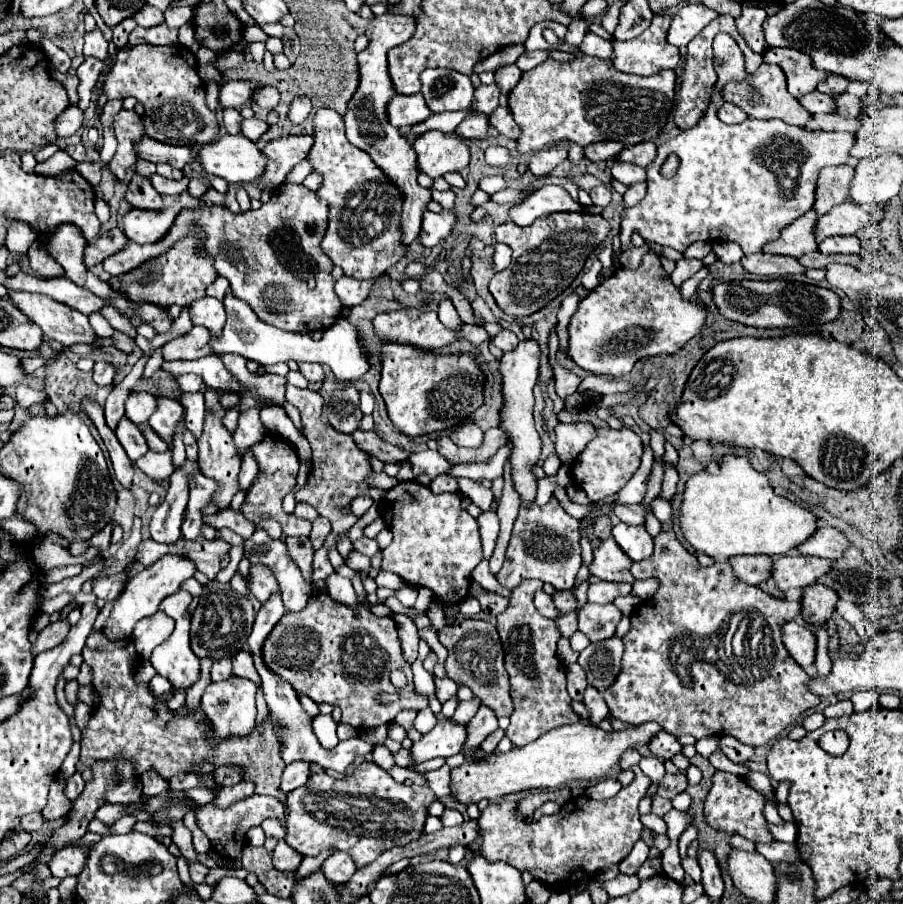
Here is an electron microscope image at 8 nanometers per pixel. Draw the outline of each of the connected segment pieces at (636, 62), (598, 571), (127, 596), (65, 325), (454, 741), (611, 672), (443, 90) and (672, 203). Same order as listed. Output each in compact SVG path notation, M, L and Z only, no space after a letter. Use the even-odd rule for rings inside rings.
M654 16L652 24L634 40L618 42L612 40L612 64L616 70L638 76L654 76L666 68L678 68L682 64L680 50L668 46L666 30L670 16Z
M606 538L600 542L598 548L594 548L590 574L608 580L608 582L634 582L634 576L630 574L632 562L628 556L620 550L614 538Z
M164 556L160 558L158 562L154 562L152 566L144 568L140 574L132 576L126 584L126 590L122 592L122 596L114 602L112 610L110 610L110 618L106 620L102 632L106 638L112 638L112 640L122 640L122 638L130 638L136 622L144 616L152 616L156 610L158 610L158 604L164 600L164 596L180 590L180 584L194 576L196 572L196 566L188 560L188 558L182 558L182 556Z
M10 290L10 300L20 308L34 324L38 324L44 336L58 340L64 346L88 344L96 346L96 334L88 324L88 316L48 298L44 294L28 294Z
M444 718L442 722L438 722L434 726L432 732L424 734L418 742L412 744L412 748L410 748L412 766L408 766L408 768L414 768L416 764L422 764L422 762L438 758L438 756L442 756L442 758L454 756L462 750L464 742L466 742L466 728Z
M616 636L604 642L590 644L584 652L580 652L578 664L584 668L588 684L604 692L620 674L622 652L624 652L624 644Z
M428 68L420 74L420 94L428 102L432 114L466 110L472 102L474 86L468 76L446 70L446 68Z
M718 34L714 38L714 56L716 56L716 72L718 72L718 84L714 86L714 94L710 98L710 106L698 126L680 132L676 138L664 142L658 146L658 154L652 164L646 166L648 178L648 192L646 198L636 204L634 208L628 208L622 212L622 228L620 228L620 240L622 250L632 248L630 236L638 232L646 242L670 246L678 252L684 252L690 244L698 240L732 240L740 244L744 254L760 252L762 246L778 238L780 230L792 224L800 214L806 214L814 204L814 192L816 192L816 178L818 172L826 166L838 166L846 164L850 160L850 148L854 144L854 134L850 132L810 132L798 126L784 124L780 120L754 120L746 118L740 124L728 126L718 120L716 108L724 104L722 100L722 86L726 82L740 82L748 78L744 74L744 56L728 34ZM670 154L676 154L680 158L680 166L672 178L664 178L660 174L662 164Z

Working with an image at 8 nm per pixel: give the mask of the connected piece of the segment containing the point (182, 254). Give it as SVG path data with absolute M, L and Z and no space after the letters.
M194 228L192 234L186 234L180 238L168 252L150 258L148 262L142 262L138 268L130 270L128 274L110 278L108 284L112 290L120 290L122 294L128 294L128 298L134 298L136 306L150 302L162 308L168 308L172 304L186 306L196 298L204 298L204 290L208 284L212 284L218 278L214 270L212 258L204 252L204 234L200 228Z

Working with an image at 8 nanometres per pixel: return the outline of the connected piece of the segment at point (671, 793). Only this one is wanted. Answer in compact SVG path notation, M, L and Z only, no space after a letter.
M666 774L660 782L658 782L658 796L672 800L676 794L684 792L688 786L688 780L684 774Z

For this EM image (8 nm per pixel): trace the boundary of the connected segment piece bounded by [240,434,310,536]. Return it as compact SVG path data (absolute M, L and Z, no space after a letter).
M264 434L264 438L260 442L256 442L252 448L252 456L258 464L258 476L254 478L252 486L246 492L246 500L244 506L240 506L240 512L252 520L252 522L260 522L264 518L274 518L282 524L282 532L284 536L308 536L310 534L310 522L308 520L300 520L294 514L286 514L282 510L282 500L288 492L294 490L296 486L296 474L298 474L298 456L294 452L294 448L284 440L278 438L274 434Z

